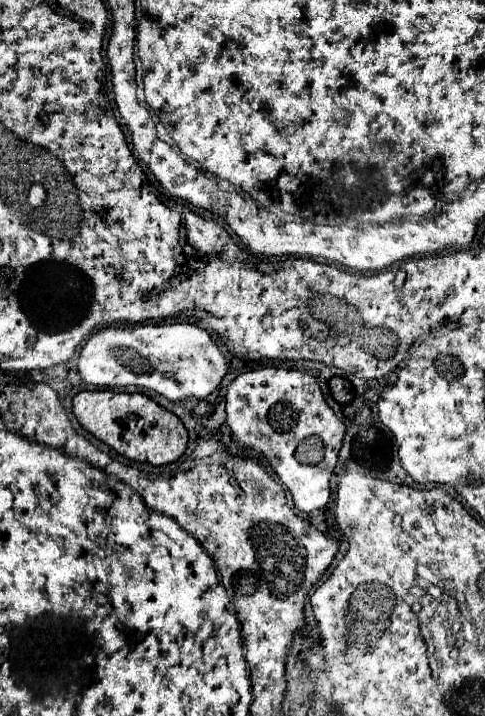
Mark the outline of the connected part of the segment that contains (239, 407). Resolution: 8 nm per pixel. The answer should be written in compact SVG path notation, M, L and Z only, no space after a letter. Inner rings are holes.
M274 367L242 373L228 385L226 413L234 439L268 459L274 473L290 489L296 509L310 513L326 507L330 501L330 477L344 439L344 423L326 405L314 377ZM312 435L322 437L324 457L316 465L302 465L294 459L294 449L302 439Z

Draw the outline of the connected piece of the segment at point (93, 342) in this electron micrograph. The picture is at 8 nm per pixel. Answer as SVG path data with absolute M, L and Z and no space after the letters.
M170 323L170 325L134 325L132 329L118 329L106 327L92 335L84 345L78 361L78 373L84 383L96 387L138 387L154 391L168 401L176 403L182 399L206 399L224 379L228 371L228 363L220 353L218 345L212 341L210 333L202 327L190 323Z

